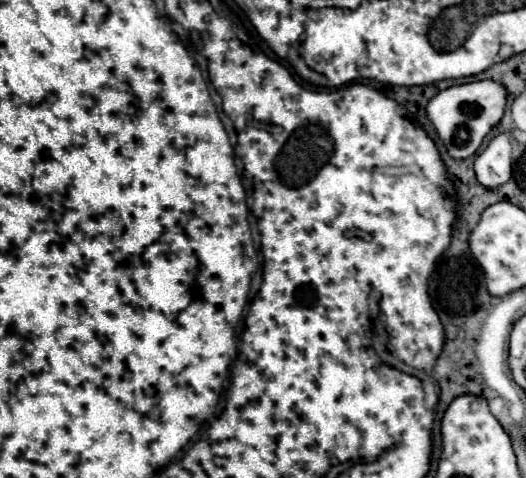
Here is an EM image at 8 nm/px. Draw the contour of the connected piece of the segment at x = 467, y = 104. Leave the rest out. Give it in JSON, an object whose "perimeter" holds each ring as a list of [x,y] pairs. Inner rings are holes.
{"perimeter":[[[479,80],[471,84],[451,86],[437,96],[433,96],[425,108],[427,118],[431,120],[435,134],[445,144],[445,150],[451,158],[463,160],[477,152],[483,138],[491,132],[491,128],[501,120],[505,108],[507,90],[493,80]]]}

